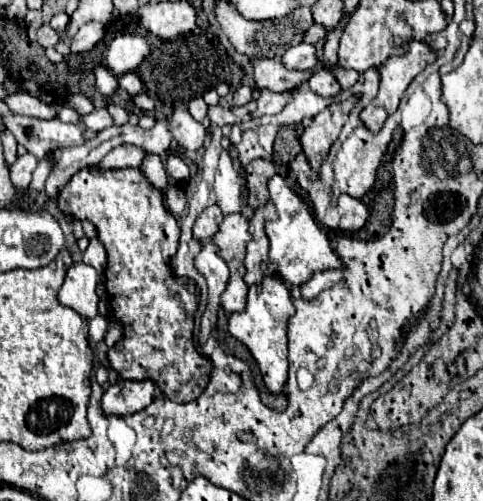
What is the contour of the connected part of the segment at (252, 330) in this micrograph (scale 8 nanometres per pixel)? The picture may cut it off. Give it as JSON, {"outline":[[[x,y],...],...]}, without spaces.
{"outline":[[[265,277],[259,285],[249,287],[245,311],[229,317],[229,333],[251,351],[259,363],[263,381],[273,395],[281,393],[287,383],[287,323],[291,315],[295,315],[295,307],[289,287],[281,279]]]}

